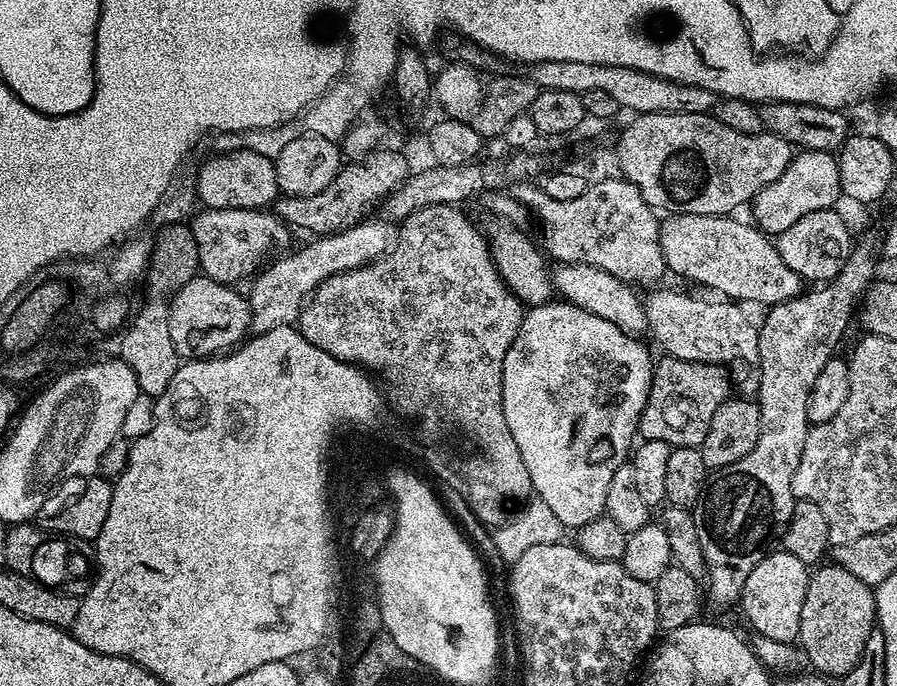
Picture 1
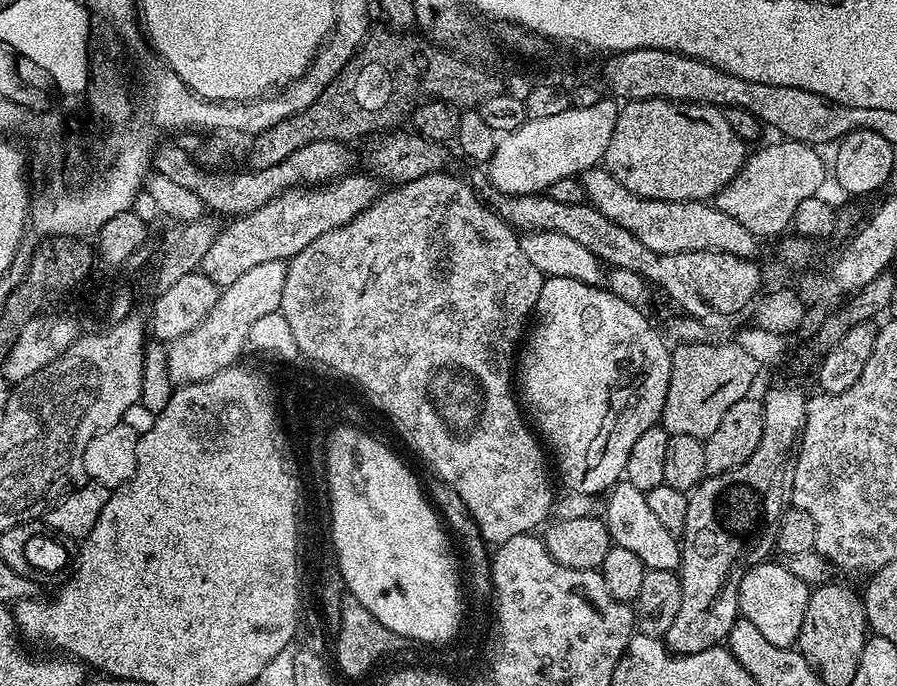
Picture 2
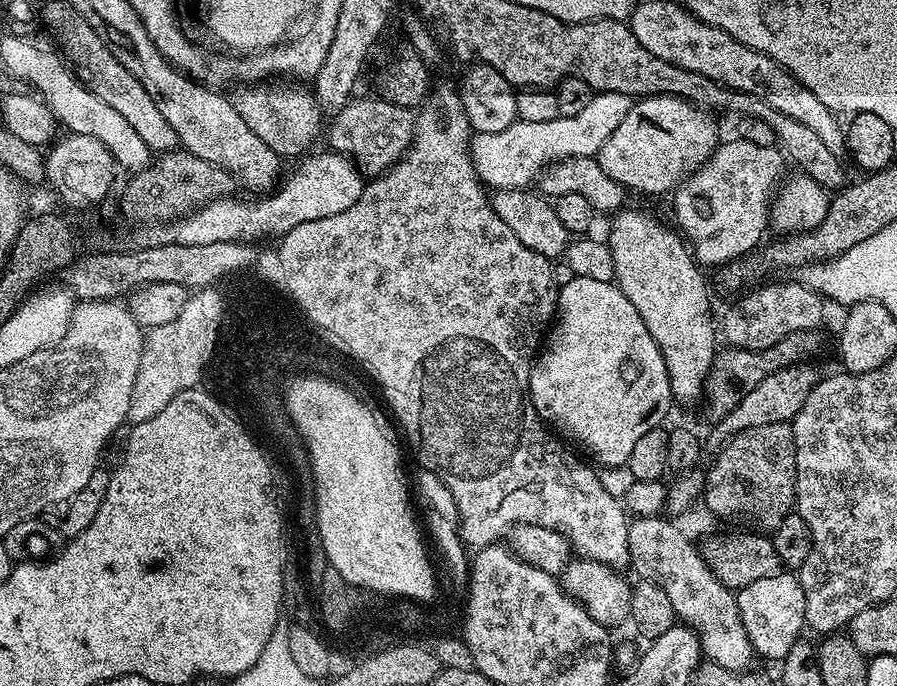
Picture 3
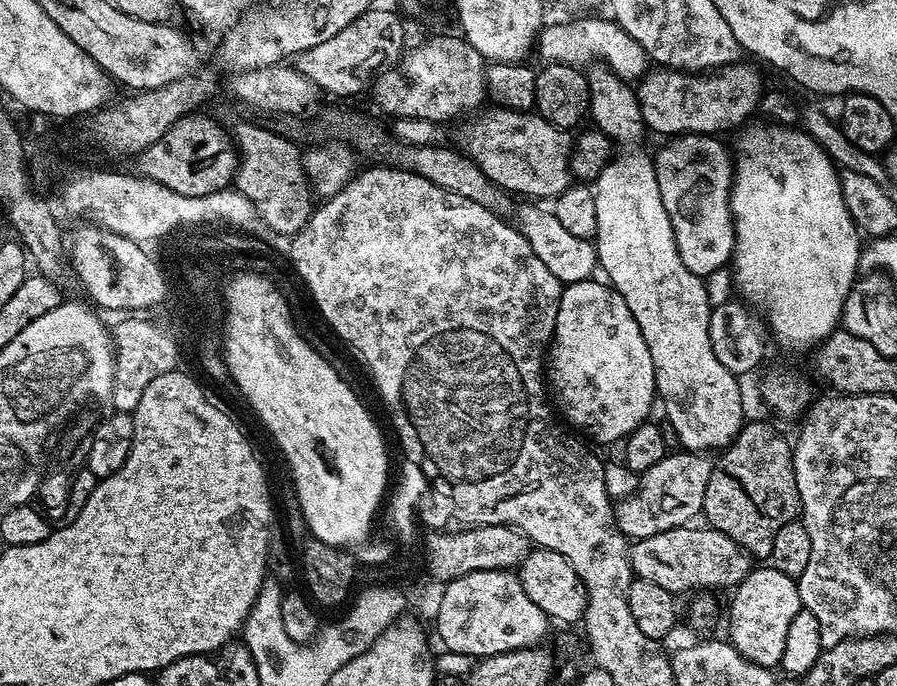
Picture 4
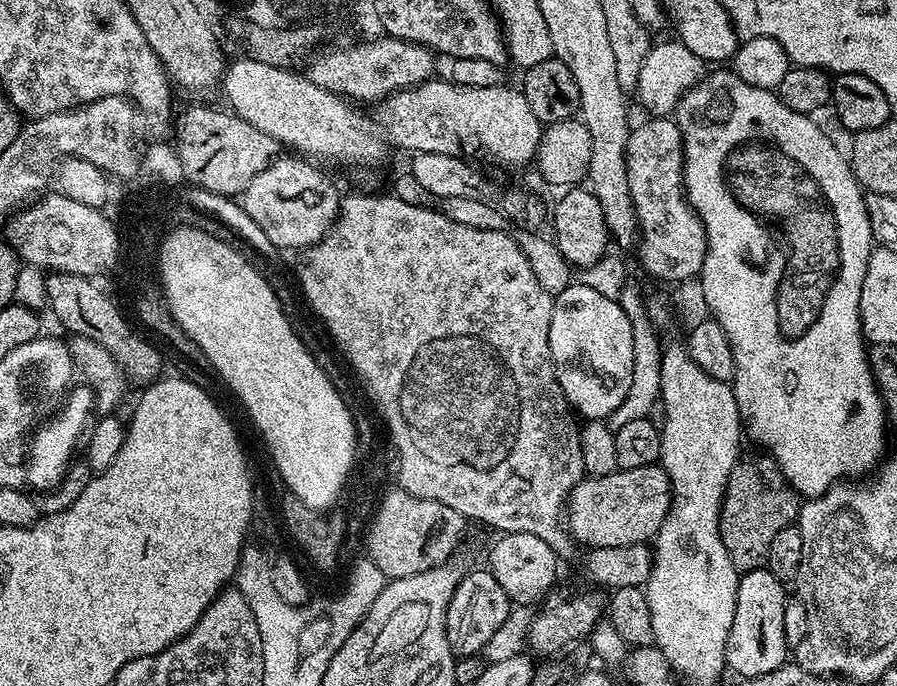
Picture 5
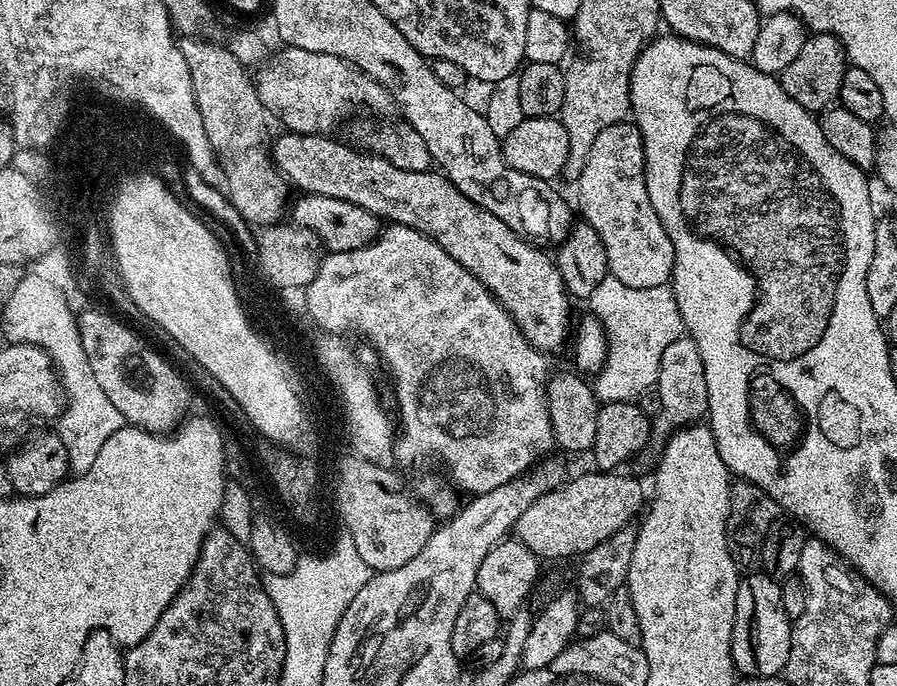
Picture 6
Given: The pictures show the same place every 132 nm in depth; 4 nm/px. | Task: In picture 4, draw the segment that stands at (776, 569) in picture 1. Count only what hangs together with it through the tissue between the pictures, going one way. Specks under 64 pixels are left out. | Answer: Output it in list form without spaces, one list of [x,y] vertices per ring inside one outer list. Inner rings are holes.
[[[756,566],[731,595],[727,639],[736,647],[738,654],[750,662],[775,669],[782,658],[782,650],[786,650],[786,630],[790,630],[790,621],[802,606],[799,583],[771,566]]]

